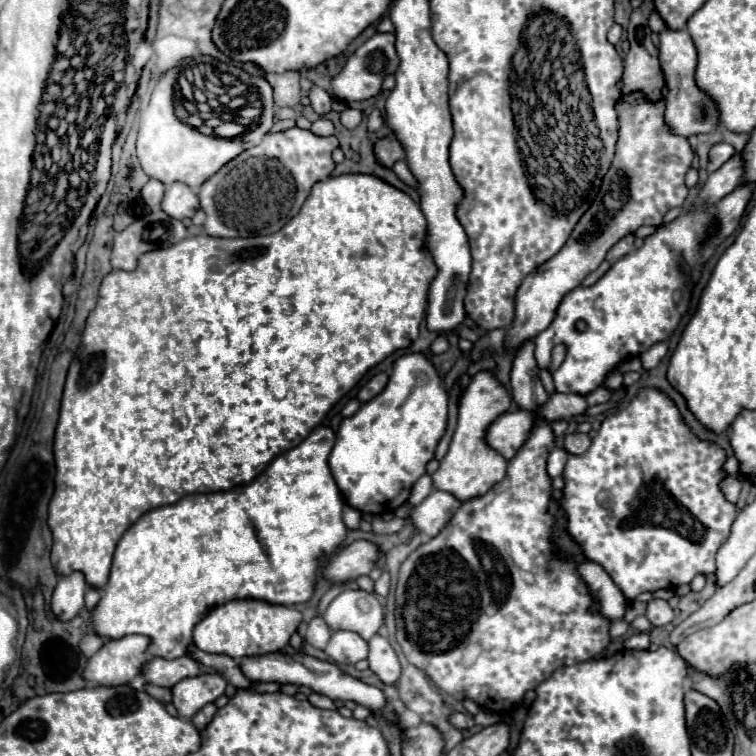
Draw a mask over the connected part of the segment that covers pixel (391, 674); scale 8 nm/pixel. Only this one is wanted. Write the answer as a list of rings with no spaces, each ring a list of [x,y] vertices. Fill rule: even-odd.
[[[375,634],[371,640],[369,640],[369,668],[373,674],[379,676],[379,680],[383,684],[395,684],[401,676],[401,664],[399,664],[399,658],[393,650],[393,646],[389,644],[387,638]]]

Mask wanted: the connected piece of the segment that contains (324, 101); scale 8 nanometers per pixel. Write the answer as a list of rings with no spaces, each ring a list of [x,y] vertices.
[[[313,86],[311,92],[309,92],[309,100],[311,100],[311,106],[317,114],[327,114],[331,110],[331,94],[319,86]]]

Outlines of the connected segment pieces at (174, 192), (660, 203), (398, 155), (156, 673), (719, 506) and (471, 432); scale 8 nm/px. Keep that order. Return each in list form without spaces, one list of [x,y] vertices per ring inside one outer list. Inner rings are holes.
[[[175,182],[165,190],[161,210],[167,216],[175,220],[185,220],[185,218],[191,218],[197,212],[197,208],[199,208],[199,198],[189,186]]]
[[[667,86],[663,88],[659,100],[651,100],[641,90],[617,100],[615,110],[619,140],[611,168],[605,174],[595,200],[573,228],[565,246],[523,280],[515,298],[515,320],[507,332],[507,344],[513,350],[521,346],[521,342],[533,340],[551,324],[561,298],[577,288],[587,274],[599,268],[611,246],[627,234],[633,234],[639,226],[659,226],[671,208],[683,206],[689,192],[685,186],[685,172],[691,168],[695,152],[685,136],[673,134],[667,126],[663,118],[665,102]]]
[[[393,134],[377,138],[375,146],[373,146],[373,154],[375,154],[377,164],[381,164],[385,168],[393,168],[395,162],[405,160],[405,148],[401,146],[399,138]]]
[[[181,656],[175,660],[151,658],[143,670],[143,678],[157,686],[173,686],[187,676],[197,676],[199,672],[199,664],[189,656]]]
[[[655,388],[639,390],[639,394],[625,408],[615,410],[613,414],[609,414],[603,420],[597,436],[591,442],[591,448],[585,454],[581,454],[581,456],[571,456],[569,454],[569,460],[567,460],[565,470],[563,470],[563,480],[565,480],[563,496],[557,500],[559,506],[565,512],[565,516],[567,516],[567,528],[565,530],[581,546],[581,550],[583,550],[587,560],[591,560],[591,562],[595,562],[595,564],[605,568],[605,572],[611,576],[615,586],[621,590],[621,594],[629,602],[633,602],[641,592],[657,592],[657,590],[665,590],[665,588],[677,588],[679,584],[689,584],[695,574],[703,574],[703,576],[713,574],[715,572],[715,554],[717,554],[721,542],[729,536],[729,526],[731,526],[731,522],[733,522],[733,518],[737,514],[735,506],[729,504],[723,498],[721,490],[719,490],[719,482],[725,476],[721,472],[723,462],[725,462],[725,452],[717,444],[697,440],[689,432],[685,422],[681,420],[679,410],[675,408],[675,404],[665,394],[657,392]]]
[[[481,370],[471,378],[459,402],[459,422],[457,422],[453,440],[449,444],[449,452],[441,460],[439,470],[431,476],[437,490],[451,492],[461,502],[465,502],[469,498],[485,494],[489,488],[501,482],[501,478],[505,478],[507,460],[501,458],[501,454],[497,454],[487,444],[485,434],[487,434],[487,428],[493,424],[493,420],[505,414],[509,406],[511,406],[511,398],[507,394],[507,388],[499,382],[499,378],[493,372]]]

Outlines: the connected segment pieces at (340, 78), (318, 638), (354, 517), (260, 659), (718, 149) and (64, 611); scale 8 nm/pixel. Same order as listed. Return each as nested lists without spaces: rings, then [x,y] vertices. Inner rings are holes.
[[[377,32],[363,46],[359,46],[347,60],[345,68],[333,78],[333,96],[343,102],[367,100],[381,90],[381,82],[387,74],[395,74],[399,68],[399,56],[395,52],[395,36],[389,32]]]
[[[321,616],[313,618],[313,620],[309,622],[307,634],[305,634],[305,642],[311,644],[311,646],[315,646],[315,648],[325,648],[327,642],[329,642],[329,638],[331,638],[331,630],[329,630],[329,626],[325,624],[325,620],[323,620]]]
[[[345,505],[343,509],[343,521],[348,529],[357,530],[360,527],[362,513],[355,508]]]
[[[265,654],[265,656],[253,656],[241,660],[241,670],[251,682],[279,682],[279,684],[297,684],[297,686],[309,686],[319,694],[329,696],[331,700],[353,700],[361,706],[367,706],[369,710],[385,710],[385,698],[383,692],[375,686],[369,686],[365,682],[359,682],[357,678],[351,678],[343,674],[335,664],[317,660],[307,654]]]
[[[721,142],[721,144],[715,144],[713,148],[711,148],[711,152],[709,152],[709,164],[707,164],[707,172],[709,174],[713,174],[715,170],[719,170],[731,156],[735,154],[735,148],[731,146],[731,144],[725,144],[725,142]]]
[[[73,572],[69,576],[59,578],[55,592],[51,596],[51,612],[61,622],[73,620],[81,608],[83,608],[83,596],[85,596],[85,578],[81,572]]]

